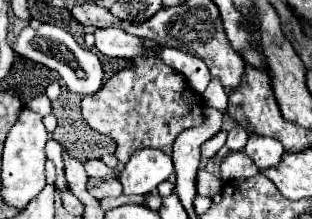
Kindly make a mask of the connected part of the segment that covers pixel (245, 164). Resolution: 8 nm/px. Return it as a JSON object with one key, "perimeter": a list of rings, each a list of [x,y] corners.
{"perimeter":[[[244,151],[232,153],[232,155],[224,157],[224,161],[220,163],[220,179],[222,181],[254,177],[254,175],[258,175],[258,167],[256,167],[256,163],[252,163],[252,159]]]}

